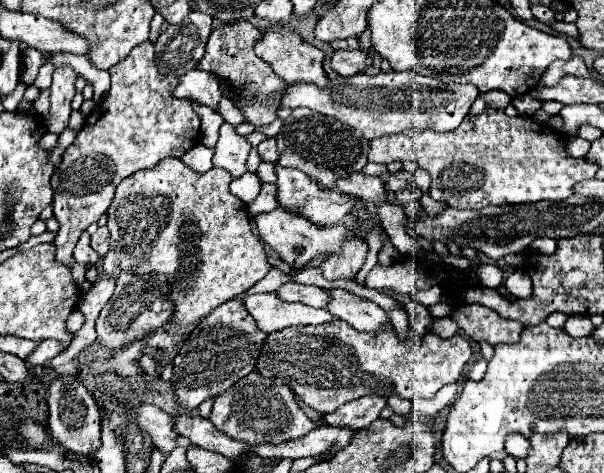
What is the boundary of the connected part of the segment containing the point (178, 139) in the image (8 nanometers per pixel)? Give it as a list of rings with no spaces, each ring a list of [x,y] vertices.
[[[143,42],[135,46],[127,58],[113,64],[109,70],[111,74],[111,88],[109,94],[97,104],[97,108],[87,116],[87,126],[77,134],[75,142],[65,150],[63,162],[55,168],[51,176],[53,186],[53,214],[59,220],[59,230],[55,236],[55,262],[65,264],[67,268],[73,268],[73,248],[93,222],[97,222],[107,208],[111,206],[115,186],[127,178],[129,174],[145,168],[153,168],[163,158],[181,158],[189,148],[193,148],[199,142],[199,116],[191,110],[187,100],[179,100],[171,96],[171,88],[175,86],[175,78],[161,76],[155,66],[155,54],[153,44]]]

